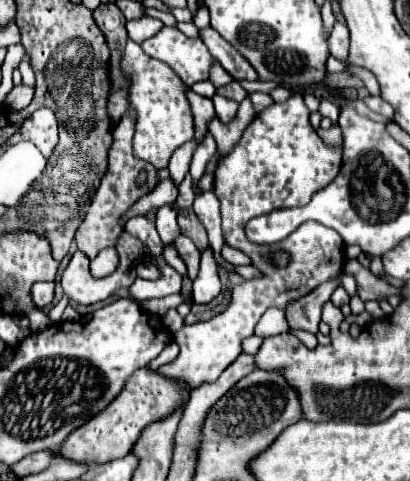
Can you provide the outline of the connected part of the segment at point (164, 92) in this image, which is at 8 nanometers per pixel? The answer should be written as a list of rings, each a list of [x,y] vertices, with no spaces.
[[[127,38],[125,50],[121,54],[121,72],[127,78],[129,110],[135,112],[133,156],[153,164],[157,170],[163,170],[169,166],[171,154],[194,137],[193,116],[189,112],[187,100],[181,96],[181,88],[185,88],[185,84],[163,62],[147,56],[143,48],[131,38]]]

